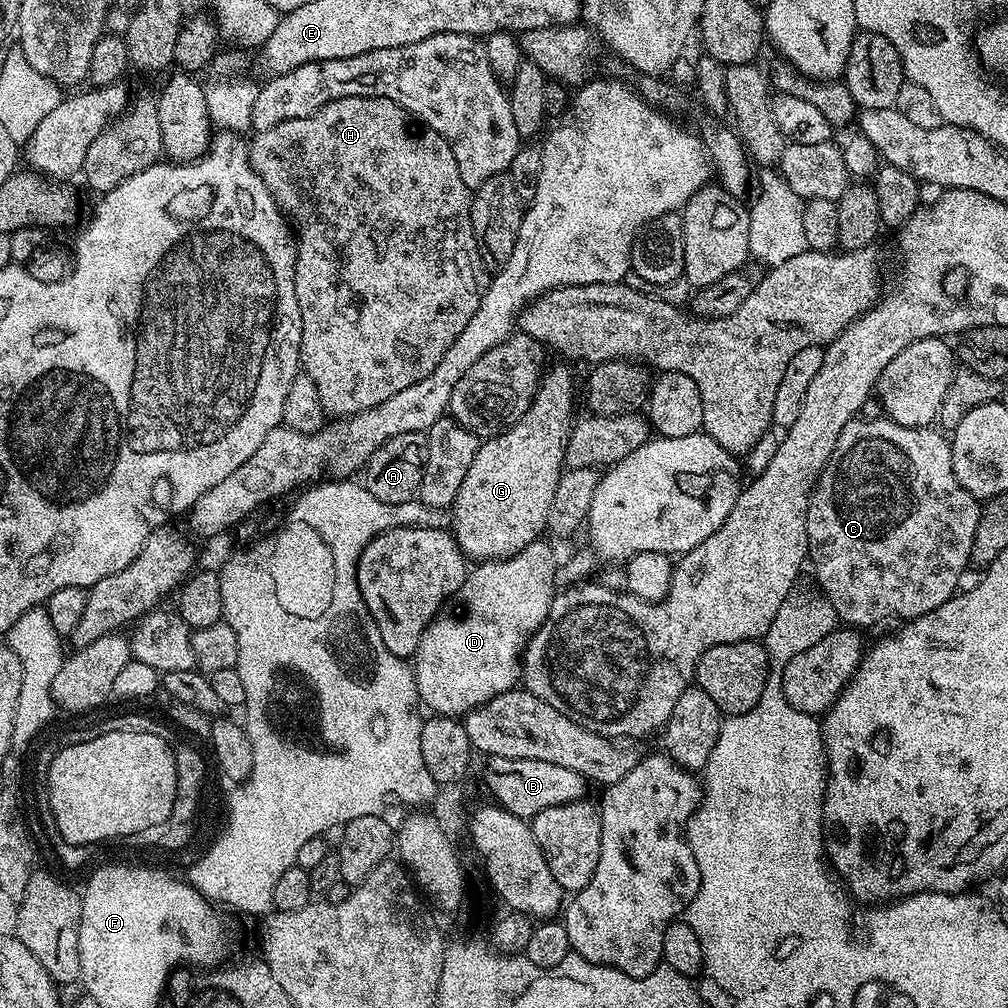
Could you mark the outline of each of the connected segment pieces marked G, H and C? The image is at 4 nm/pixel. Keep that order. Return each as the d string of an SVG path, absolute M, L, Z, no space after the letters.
M556 364L549 372L547 369L541 375L536 397L524 417L497 436L487 437L481 443L478 454L474 454L474 462L470 462L470 470L466 470L466 478L462 478L462 486L458 486L456 500L450 509L450 531L469 561L502 560L518 554L545 535L550 502L554 498L560 473L566 468L564 455L574 425L572 391L575 388L577 391L577 381L576 384L572 381L572 372L566 365Z
M381 96L338 98L314 110L314 114L306 114L306 118L290 118L290 122L278 122L278 126L270 126L270 130L262 130L251 138L253 140L248 144L250 166L258 178L262 178L266 190L294 229L294 294L298 298L300 315L298 347L300 360L304 363L302 372L310 378L310 382L314 382L314 386L318 386L318 398L325 413L332 418L356 416L359 412L386 402L388 398L394 398L394 394L406 390L406 386L422 382L422 378L426 378L426 374L430 374L430 370L442 362L442 354L450 350L454 338L462 334L466 322L474 318L474 310L478 310L490 279L470 218L472 192L466 182L462 182L462 174L458 174L458 162L454 162L454 154L446 138L409 116L406 109L390 102L390 98Z
M887 418L864 419L851 420L842 430L842 434L838 434L834 454L830 454L830 458L818 478L816 489L812 491L812 497L808 500L808 513L804 527L808 539L810 568L812 564L813 570L816 571L816 580L820 583L825 598L828 599L825 601L835 610L837 621L857 630L865 630L864 628L870 627L871 624L880 624L883 620L896 620L895 622L916 620L922 614L930 614L934 610L938 610L938 606L942 606L942 602L946 602L956 595L961 587L960 579L963 578L964 571L970 568L972 542L982 515L981 501L972 496L970 490L966 490L954 478L952 445L949 437L943 431L932 426L926 428L898 426Z

